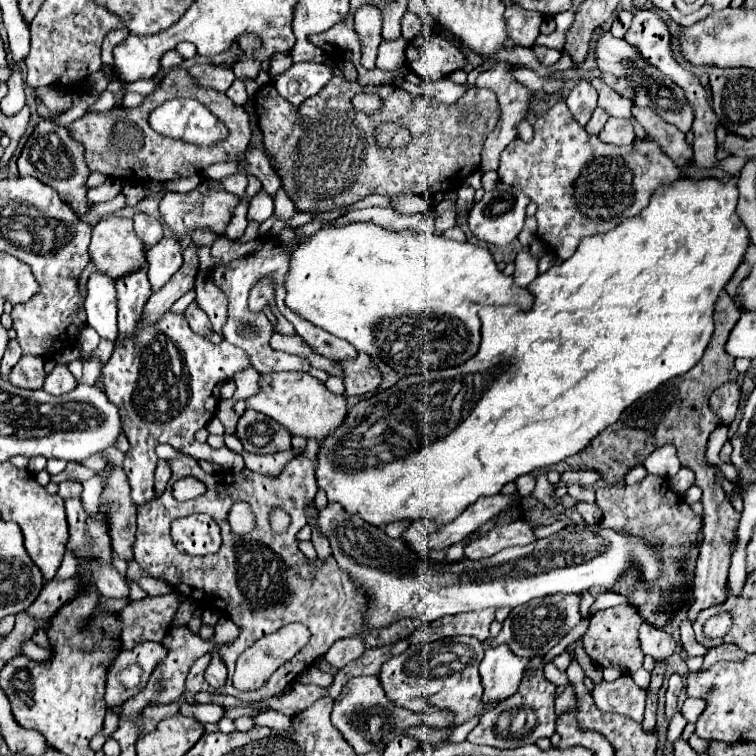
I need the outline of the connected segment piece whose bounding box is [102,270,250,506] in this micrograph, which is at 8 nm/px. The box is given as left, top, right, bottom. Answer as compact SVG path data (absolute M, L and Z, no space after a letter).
M138 270L134 274L128 274L124 278L120 278L116 282L116 298L118 298L118 328L120 328L120 336L116 340L116 348L112 358L108 360L108 364L104 366L104 392L108 396L108 400L112 400L112 404L116 404L116 408L120 408L120 422L124 428L124 434L130 442L130 450L126 452L126 460L124 460L124 472L128 476L130 482L130 496L134 500L134 504L144 504L154 500L154 470L156 470L156 454L154 454L154 446L156 444L170 444L172 448L186 452L188 456L196 458L196 460L208 460L214 462L230 472L242 472L244 470L244 460L240 454L228 450L226 446L220 450L210 448L208 444L200 444L194 440L194 432L204 428L206 422L210 418L214 418L214 410L220 402L220 386L228 380L234 378L234 374L242 368L248 368L248 356L238 348L232 346L228 342L220 342L218 346L214 346L210 340L194 334L188 326L188 320L184 314L174 314L172 310L168 310L158 322L154 322L154 326L142 326L138 328L140 320L142 320L142 312L144 312L144 304L150 298L150 282L146 278L146 270Z

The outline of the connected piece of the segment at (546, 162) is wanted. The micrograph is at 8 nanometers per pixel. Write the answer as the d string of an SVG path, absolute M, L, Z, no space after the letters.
M564 100L556 102L544 116L534 124L534 138L524 142L520 138L512 140L506 146L500 158L498 176L504 184L520 188L532 202L536 202L536 220L538 220L538 238L554 250L560 260L568 260L582 238L608 232L616 228L626 218L638 216L650 202L650 196L658 186L674 184L680 180L680 166L676 166L656 142L642 140L630 146L612 146L598 140L598 136L588 136L584 128L574 120Z

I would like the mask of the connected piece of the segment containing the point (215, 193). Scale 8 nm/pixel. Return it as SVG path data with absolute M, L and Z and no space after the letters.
M206 180L202 182L196 190L192 192L186 192L186 194L176 194L176 192L166 192L165 196L160 202L159 212L161 218L170 226L170 230L178 236L178 238L186 238L190 236L196 228L200 226L208 226L212 228L216 234L224 234L226 226L228 226L228 220L238 204L238 196L236 194L230 194L222 188L220 182L214 182L214 180Z

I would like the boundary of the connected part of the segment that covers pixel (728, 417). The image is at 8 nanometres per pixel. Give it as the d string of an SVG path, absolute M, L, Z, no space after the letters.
M728 382L720 386L710 398L710 408L720 416L722 424L728 424L734 420L738 404L740 404L740 384L738 382Z

